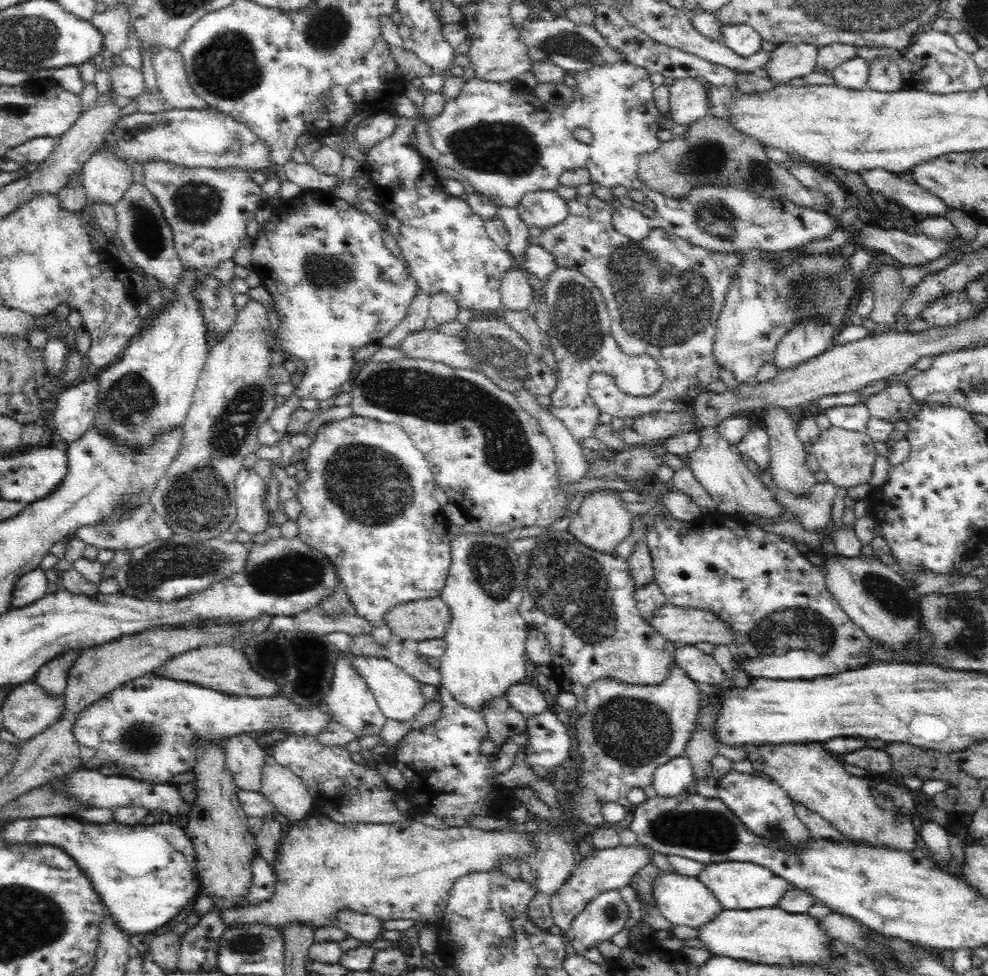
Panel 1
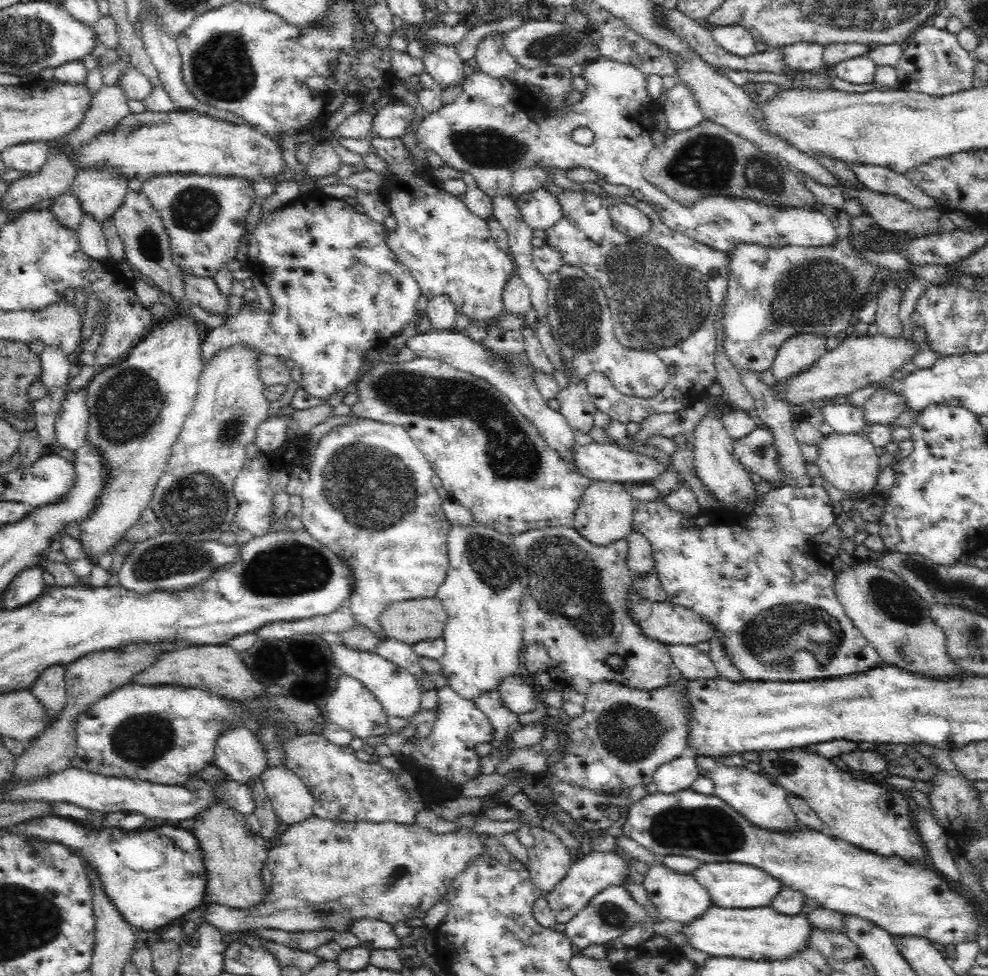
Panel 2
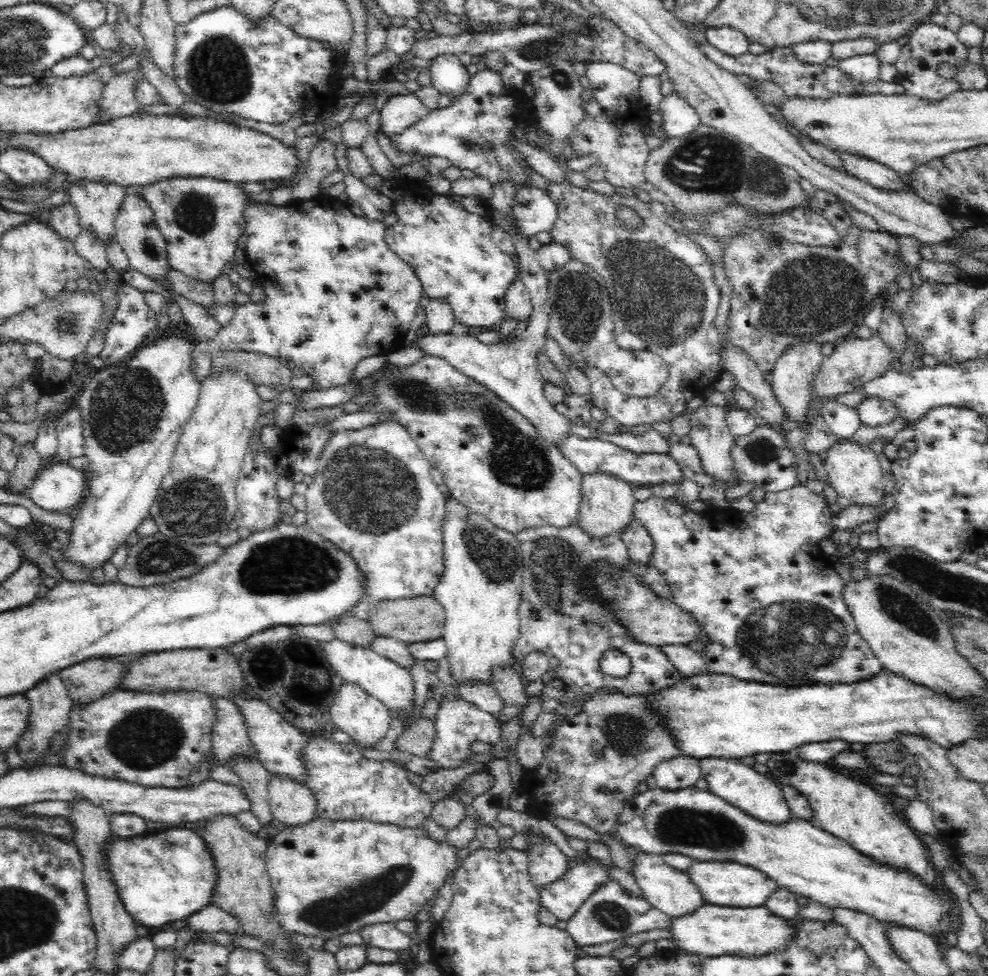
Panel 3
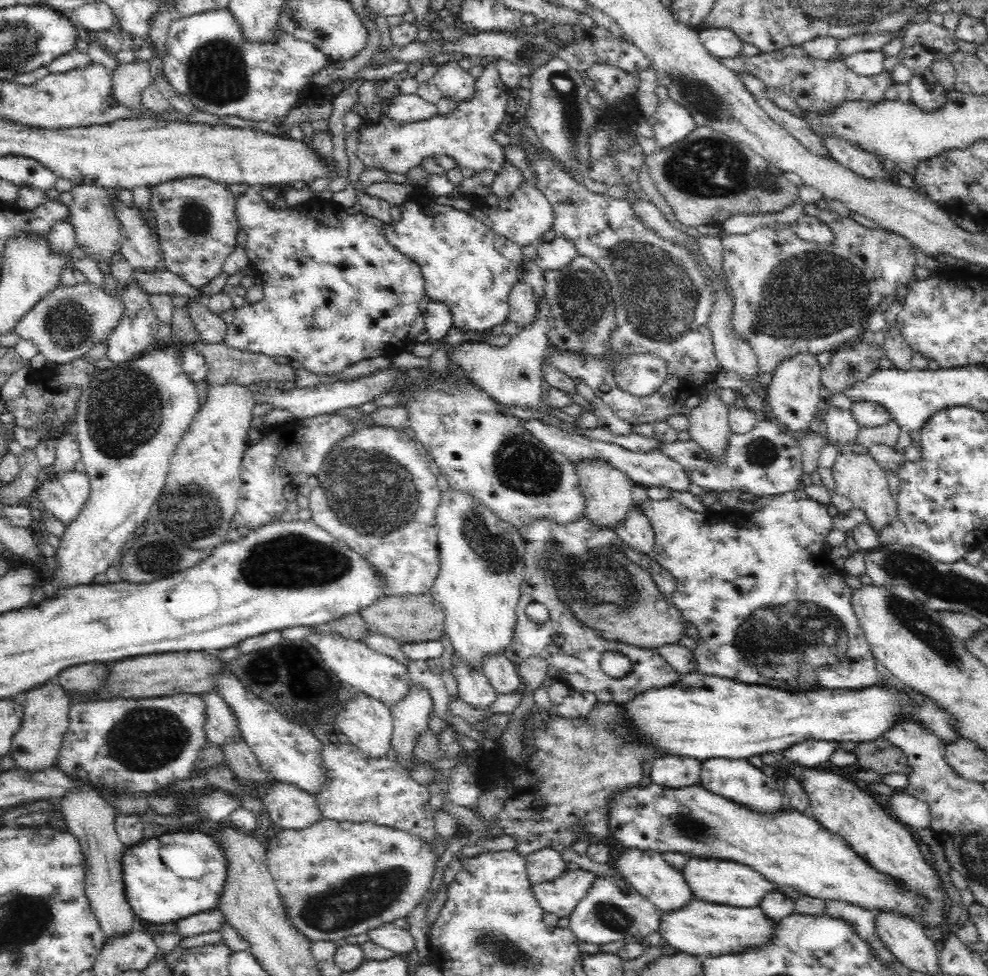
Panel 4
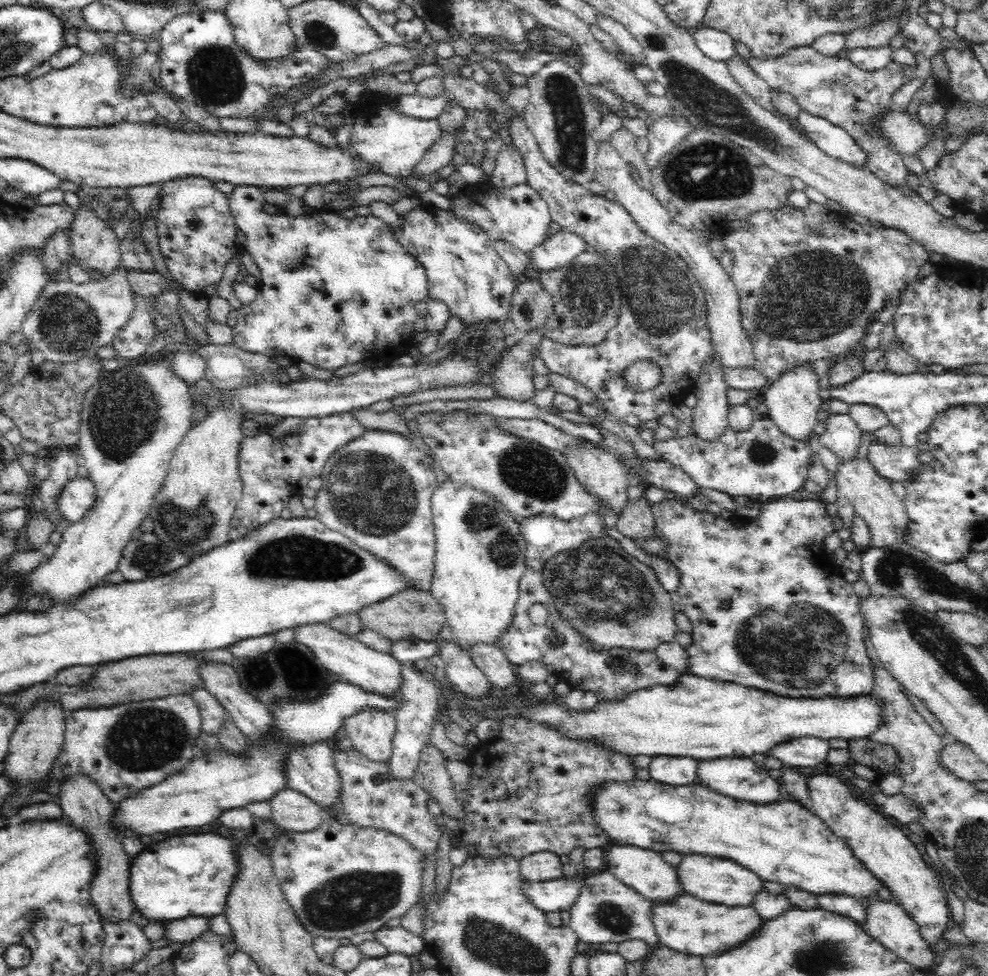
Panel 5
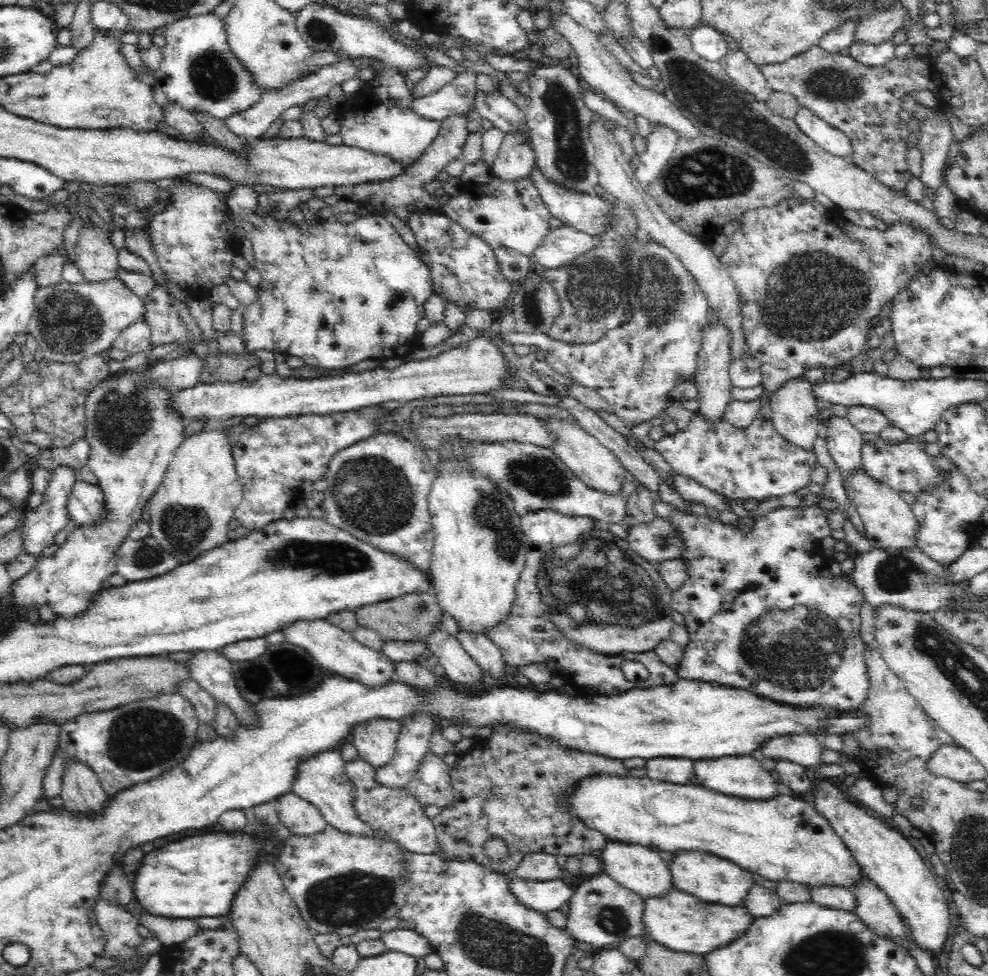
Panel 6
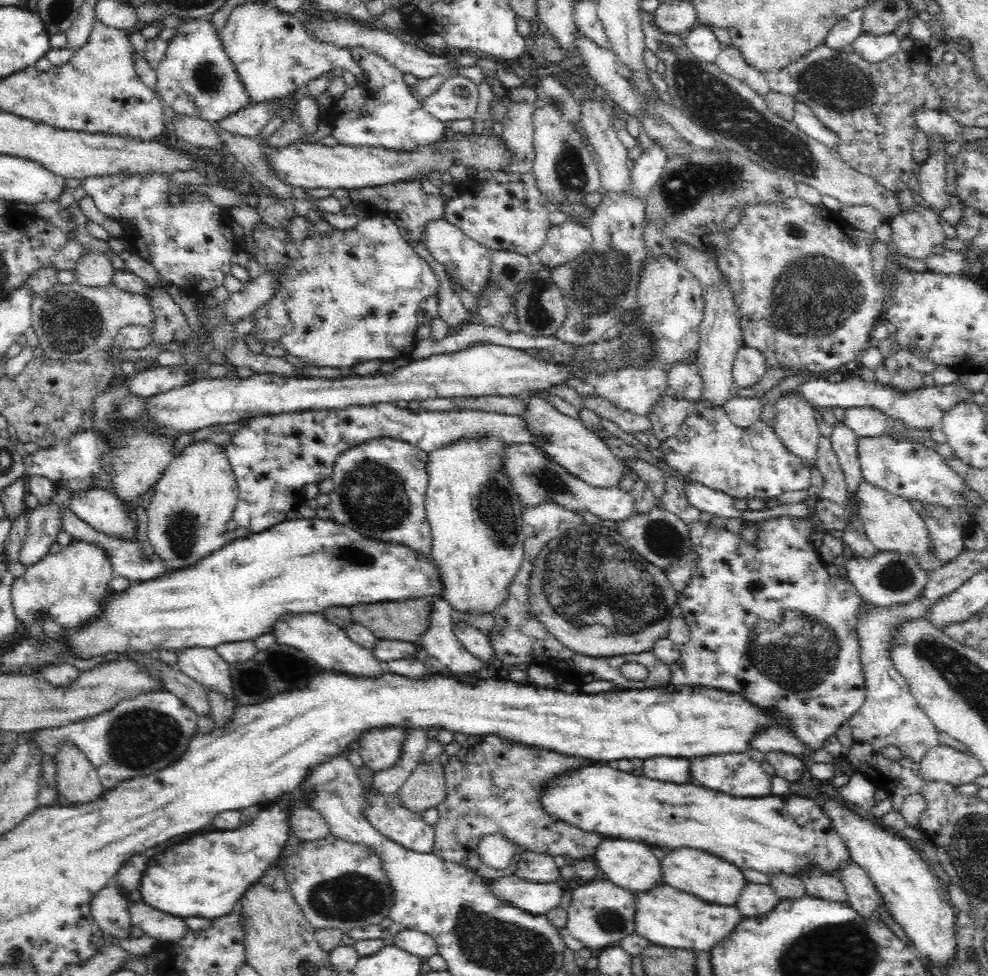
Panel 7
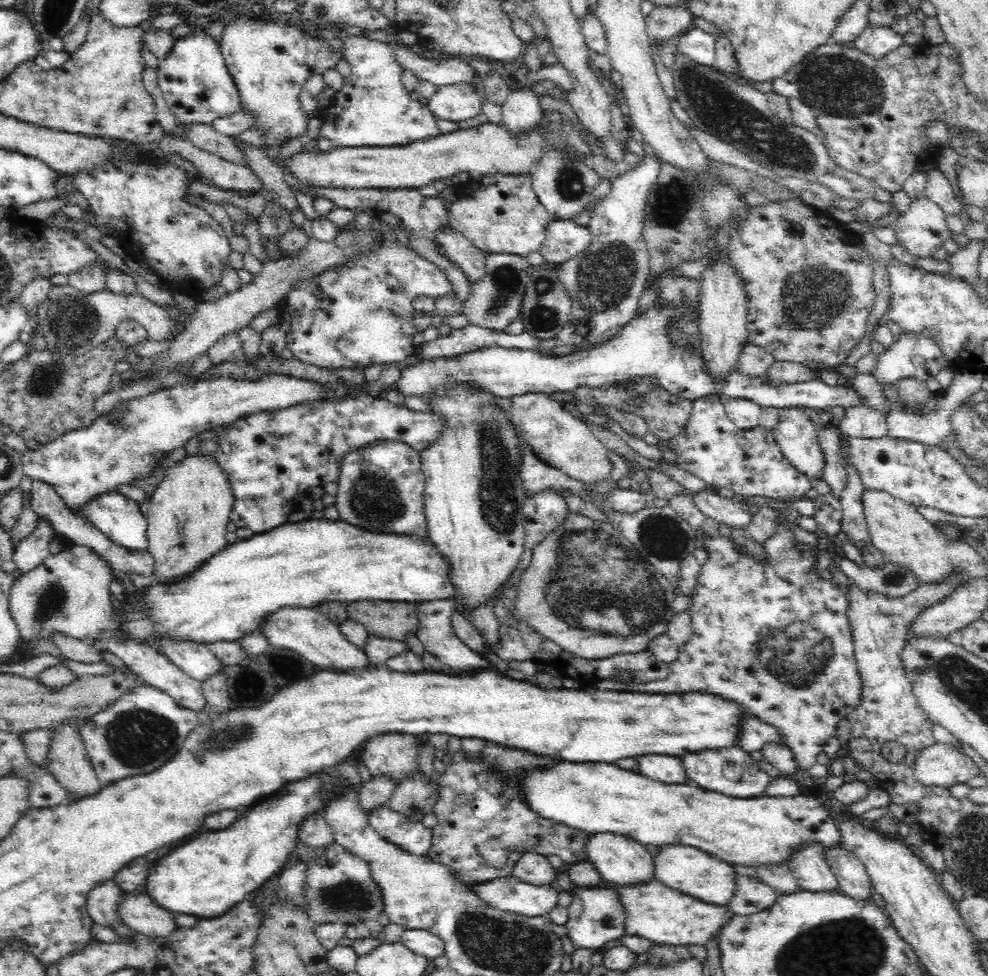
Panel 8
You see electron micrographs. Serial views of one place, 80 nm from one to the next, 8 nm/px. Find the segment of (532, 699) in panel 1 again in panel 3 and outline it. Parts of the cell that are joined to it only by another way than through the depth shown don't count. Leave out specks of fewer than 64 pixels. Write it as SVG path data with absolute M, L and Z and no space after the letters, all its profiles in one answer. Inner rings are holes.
M513 666L492 668L489 683L497 690L504 707L495 718L498 729L506 726L506 722L524 710L530 697L524 691L522 676Z

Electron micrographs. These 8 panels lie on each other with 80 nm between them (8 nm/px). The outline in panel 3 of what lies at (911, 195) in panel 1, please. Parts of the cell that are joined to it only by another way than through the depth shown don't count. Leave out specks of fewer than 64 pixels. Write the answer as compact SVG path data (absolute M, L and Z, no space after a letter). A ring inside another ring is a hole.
M837 152L838 159L842 161L844 171L856 176L871 186L881 187L885 190L913 190L909 184L905 184L890 167L858 154L850 152Z

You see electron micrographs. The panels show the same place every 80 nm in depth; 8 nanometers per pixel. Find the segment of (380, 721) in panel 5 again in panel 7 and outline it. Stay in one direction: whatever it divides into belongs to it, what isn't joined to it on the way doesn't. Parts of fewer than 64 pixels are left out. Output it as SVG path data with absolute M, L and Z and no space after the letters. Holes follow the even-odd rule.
M398 728L372 730L358 741L363 764L374 773L394 768L405 752L407 739L407 732Z

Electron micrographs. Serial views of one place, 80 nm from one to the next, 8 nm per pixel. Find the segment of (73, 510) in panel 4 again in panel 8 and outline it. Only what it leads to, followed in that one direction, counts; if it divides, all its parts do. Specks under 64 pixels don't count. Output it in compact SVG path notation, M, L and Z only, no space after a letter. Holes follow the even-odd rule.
M110 492L92 500L84 508L84 513L114 544L125 548L127 552L146 554L148 519L136 501Z

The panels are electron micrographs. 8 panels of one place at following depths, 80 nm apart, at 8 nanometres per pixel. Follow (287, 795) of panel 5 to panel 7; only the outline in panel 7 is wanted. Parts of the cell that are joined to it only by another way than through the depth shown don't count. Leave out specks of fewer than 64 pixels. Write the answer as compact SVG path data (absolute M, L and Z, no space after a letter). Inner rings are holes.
M310 805L294 806L290 816L290 830L300 842L322 840L330 833L326 819Z

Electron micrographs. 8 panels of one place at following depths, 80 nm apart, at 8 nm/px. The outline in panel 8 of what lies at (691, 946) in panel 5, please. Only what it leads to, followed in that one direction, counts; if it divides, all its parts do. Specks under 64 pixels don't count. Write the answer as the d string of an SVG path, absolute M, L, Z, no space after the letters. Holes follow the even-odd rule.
M655 879L634 886L621 886L605 882L604 888L617 896L623 910L626 935L636 935L653 943L670 946L703 945L710 935L715 935L734 915L726 906L716 906L699 901L677 890L670 889Z

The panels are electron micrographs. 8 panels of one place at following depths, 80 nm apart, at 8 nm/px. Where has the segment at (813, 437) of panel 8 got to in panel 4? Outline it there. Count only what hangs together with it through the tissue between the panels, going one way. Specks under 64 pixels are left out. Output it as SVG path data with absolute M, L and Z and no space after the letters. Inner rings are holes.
M794 356L786 362L780 363L770 384L765 386L765 397L770 407L771 417L776 420L784 430L795 437L805 434L813 429L817 423L818 402L822 390L821 367L816 356Z

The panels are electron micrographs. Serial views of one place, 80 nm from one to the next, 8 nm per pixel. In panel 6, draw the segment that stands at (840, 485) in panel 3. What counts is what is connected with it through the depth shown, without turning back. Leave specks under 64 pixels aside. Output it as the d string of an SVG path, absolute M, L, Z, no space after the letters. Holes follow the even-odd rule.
M862 467L854 476L844 480L844 487L848 499L860 515L864 533L873 549L918 548L918 530L920 530L918 519L912 511L912 506L908 505L897 492L872 480L863 472Z

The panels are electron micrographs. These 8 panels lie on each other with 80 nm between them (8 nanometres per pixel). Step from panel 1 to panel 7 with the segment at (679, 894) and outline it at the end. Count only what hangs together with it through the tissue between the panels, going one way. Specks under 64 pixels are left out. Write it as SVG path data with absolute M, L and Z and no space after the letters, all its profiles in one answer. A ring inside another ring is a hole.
M602 837L594 849L592 860L599 868L600 876L615 886L628 891L650 890L662 884L659 860L651 847L630 839Z

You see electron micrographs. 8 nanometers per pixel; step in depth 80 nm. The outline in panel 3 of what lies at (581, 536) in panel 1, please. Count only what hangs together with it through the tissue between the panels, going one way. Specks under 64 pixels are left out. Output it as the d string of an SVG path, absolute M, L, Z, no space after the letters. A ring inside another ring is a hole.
M603 470L581 473L581 504L576 522L594 537L603 537L610 533L620 534L633 517L637 500L632 495L632 489L629 482Z

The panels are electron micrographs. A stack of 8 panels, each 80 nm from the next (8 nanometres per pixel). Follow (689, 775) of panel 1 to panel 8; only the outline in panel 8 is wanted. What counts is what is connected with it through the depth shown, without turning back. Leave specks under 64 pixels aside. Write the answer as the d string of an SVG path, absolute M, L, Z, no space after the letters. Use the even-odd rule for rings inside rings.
M645 754L637 756L636 766L638 772L650 780L662 784L686 784L686 771L682 763L678 762L679 757L663 754Z

